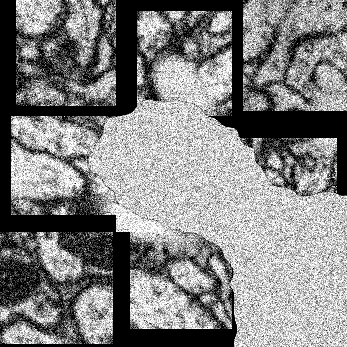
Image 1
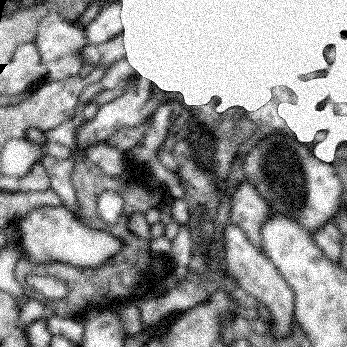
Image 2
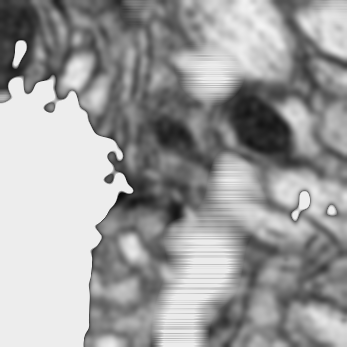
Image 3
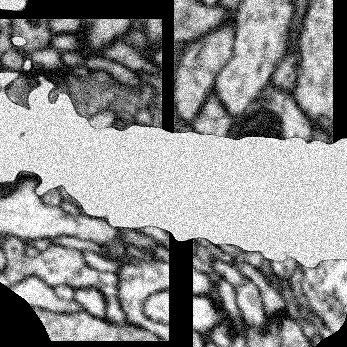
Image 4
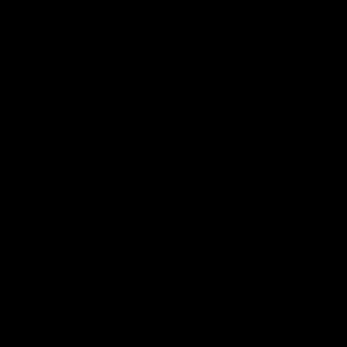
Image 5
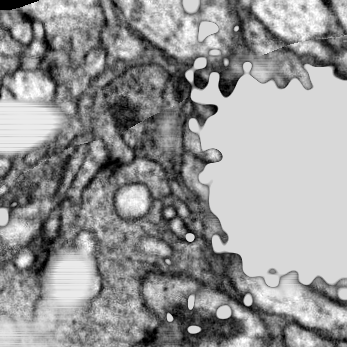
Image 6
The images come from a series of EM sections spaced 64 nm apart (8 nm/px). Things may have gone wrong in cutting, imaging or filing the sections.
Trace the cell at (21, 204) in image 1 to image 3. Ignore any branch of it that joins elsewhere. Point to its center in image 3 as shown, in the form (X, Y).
(328, 163)

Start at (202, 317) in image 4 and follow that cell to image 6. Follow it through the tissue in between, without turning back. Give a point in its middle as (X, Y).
(34, 89)

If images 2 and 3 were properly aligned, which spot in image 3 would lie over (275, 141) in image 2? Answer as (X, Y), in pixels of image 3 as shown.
(244, 109)

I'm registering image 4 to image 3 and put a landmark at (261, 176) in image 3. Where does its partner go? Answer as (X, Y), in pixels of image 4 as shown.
(227, 102)

